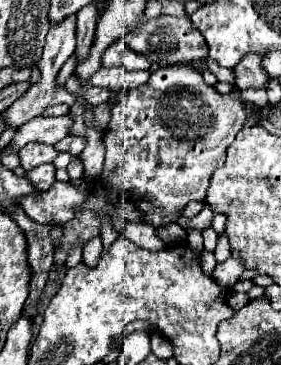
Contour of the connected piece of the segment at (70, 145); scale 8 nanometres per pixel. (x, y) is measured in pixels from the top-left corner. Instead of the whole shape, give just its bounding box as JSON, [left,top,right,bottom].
[55,136,85,154]

